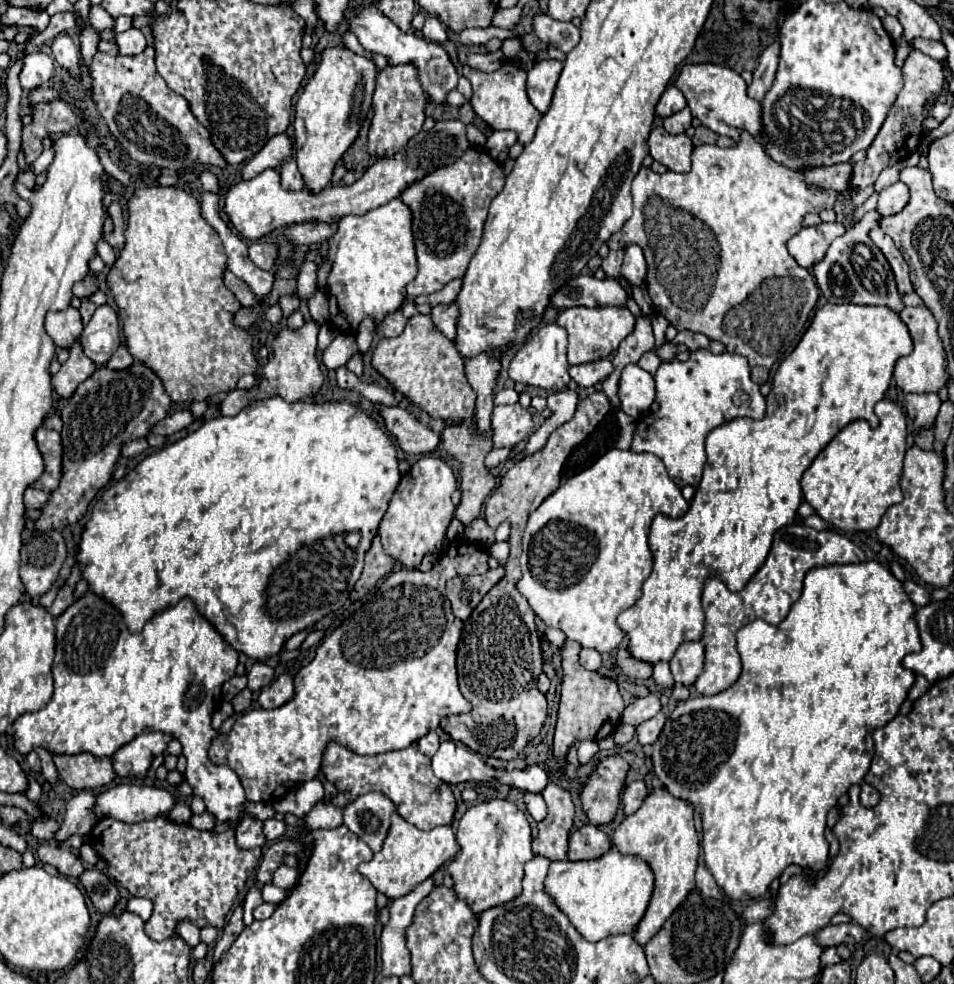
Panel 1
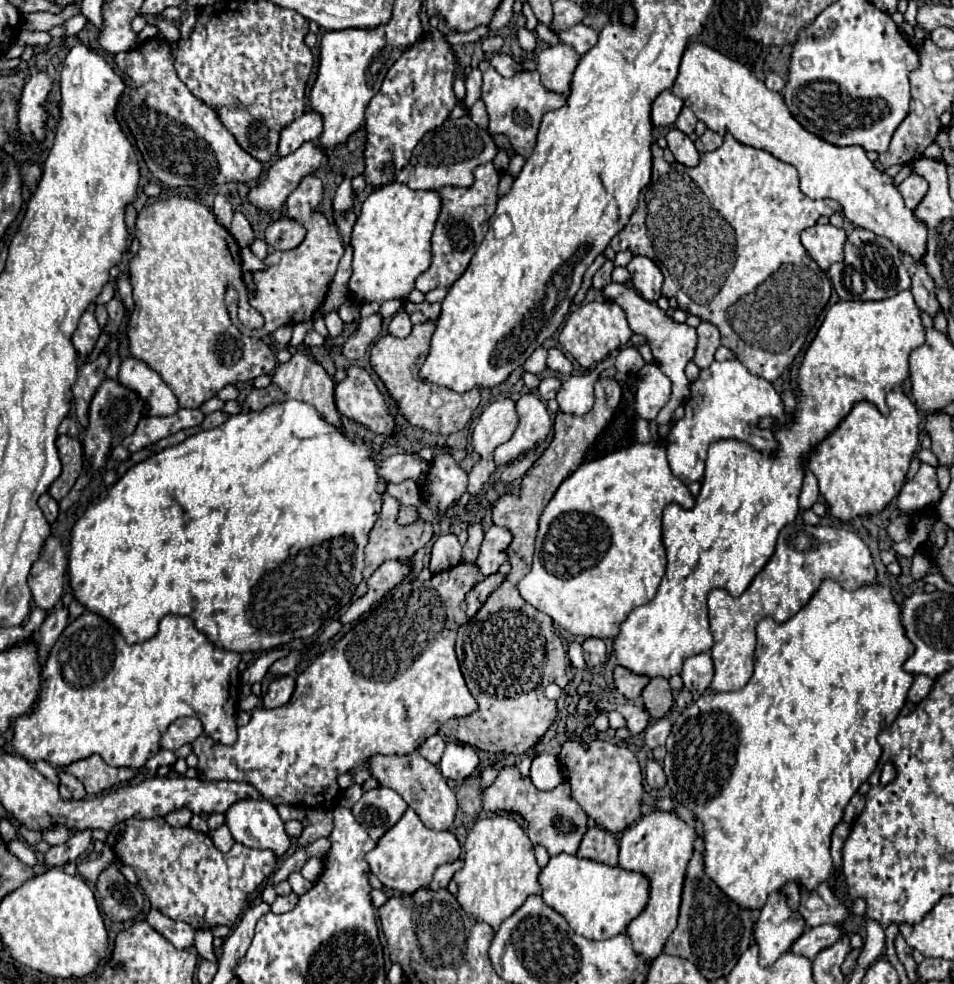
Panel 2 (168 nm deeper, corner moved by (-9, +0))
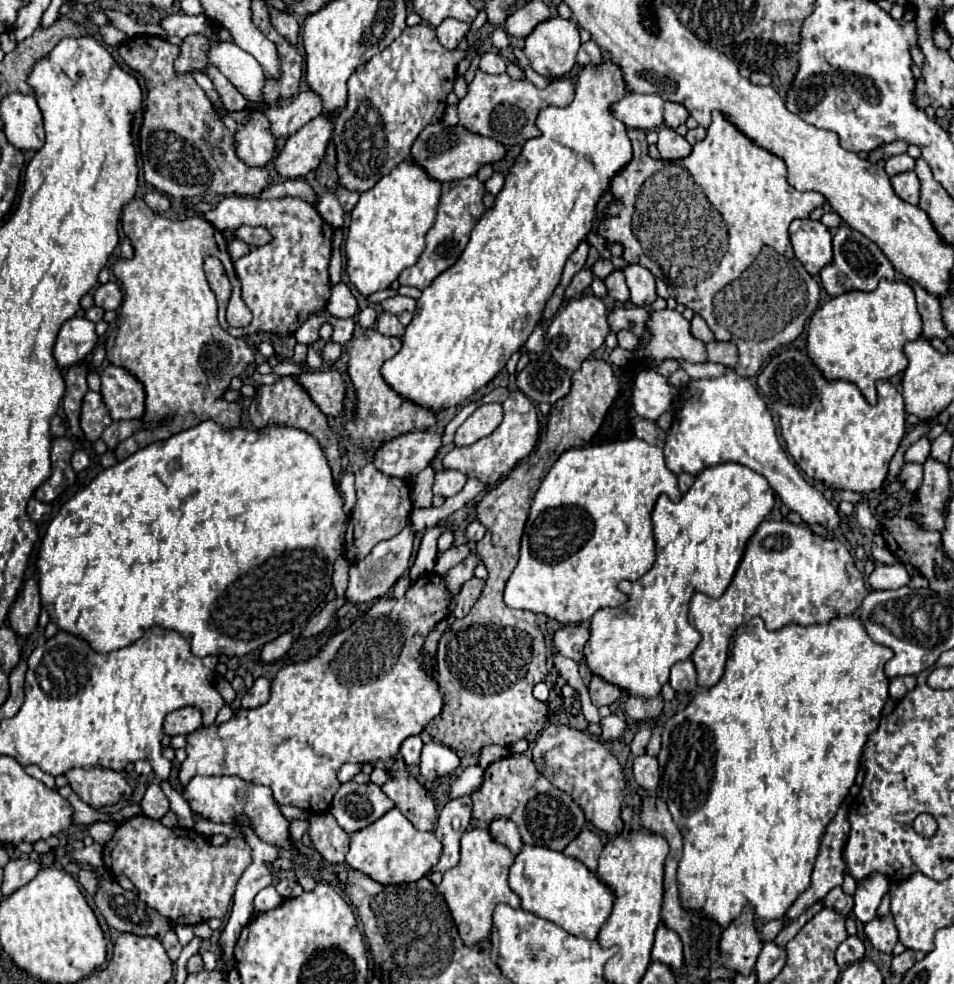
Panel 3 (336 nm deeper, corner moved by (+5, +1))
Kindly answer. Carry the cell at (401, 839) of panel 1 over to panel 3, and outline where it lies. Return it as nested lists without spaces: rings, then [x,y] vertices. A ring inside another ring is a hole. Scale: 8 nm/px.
[[[392,808],[370,826],[352,834],[350,850],[346,854],[346,864],[380,884],[404,884],[404,882],[416,882],[422,876],[426,876],[430,868],[438,864],[440,854],[442,854],[442,844],[438,842],[434,832],[416,830],[398,808]]]

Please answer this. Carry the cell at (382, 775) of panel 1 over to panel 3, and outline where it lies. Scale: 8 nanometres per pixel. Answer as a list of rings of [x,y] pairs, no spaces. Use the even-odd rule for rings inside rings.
[[[396,758],[392,768],[394,780],[382,786],[384,794],[396,804],[396,808],[418,828],[418,830],[432,830],[438,818],[436,804],[428,796],[426,788],[408,774],[406,764],[402,758]]]

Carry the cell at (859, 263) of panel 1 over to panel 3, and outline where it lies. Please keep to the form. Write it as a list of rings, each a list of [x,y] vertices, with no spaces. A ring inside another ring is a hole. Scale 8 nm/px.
[[[846,224],[840,226],[838,232],[834,234],[832,242],[834,242],[834,260],[832,260],[832,264],[824,266],[820,272],[822,284],[830,296],[838,296],[838,294],[844,294],[850,290],[870,292],[878,286],[880,278],[886,278],[886,280],[896,278],[896,270],[890,264],[890,260],[882,254],[882,250],[872,240],[868,240],[860,232],[852,230],[850,226],[846,226]]]

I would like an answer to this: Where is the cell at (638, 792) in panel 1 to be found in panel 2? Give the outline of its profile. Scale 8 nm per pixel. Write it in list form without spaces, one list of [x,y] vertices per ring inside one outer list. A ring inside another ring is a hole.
[[[648,761],[646,765],[646,783],[652,789],[662,789],[666,783],[666,775],[662,771],[662,765],[658,761]]]

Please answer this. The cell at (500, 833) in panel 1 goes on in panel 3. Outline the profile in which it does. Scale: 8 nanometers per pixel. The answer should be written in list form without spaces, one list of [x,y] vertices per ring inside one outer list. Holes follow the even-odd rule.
[[[472,828],[466,834],[462,834],[460,844],[462,844],[460,862],[458,866],[444,872],[444,878],[438,884],[438,892],[444,896],[450,908],[460,938],[468,946],[472,946],[490,936],[492,912],[496,904],[504,902],[512,908],[518,908],[520,898],[508,886],[508,870],[510,870],[510,862],[514,862],[514,854],[506,850],[506,846],[498,846],[498,842],[490,838],[490,832],[482,828]]]

